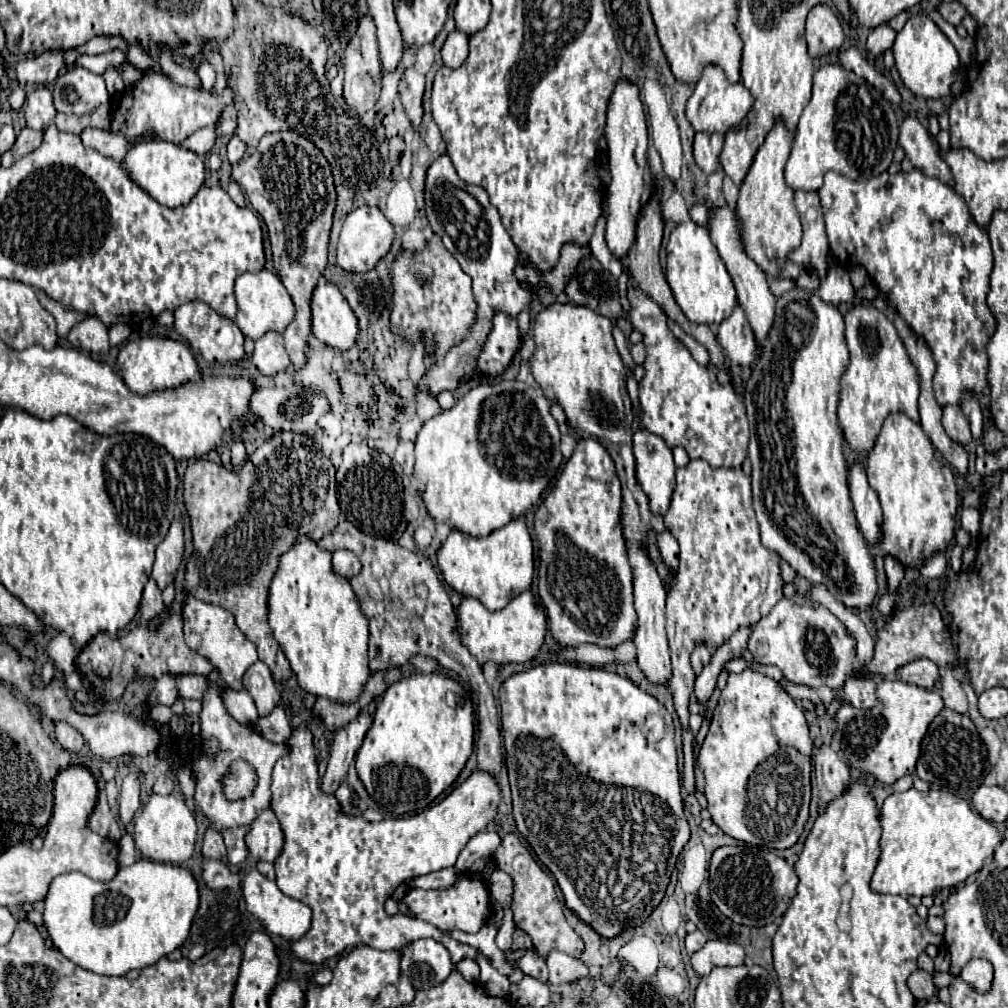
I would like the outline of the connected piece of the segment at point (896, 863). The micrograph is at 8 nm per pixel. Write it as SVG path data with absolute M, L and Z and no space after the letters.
M910 788L906 792L890 794L882 804L882 856L874 870L870 888L880 894L900 896L932 896L936 890L952 888L964 882L968 876L978 874L986 858L994 856L996 846L1002 842L998 828L982 818L964 798L952 796L944 790L920 792Z

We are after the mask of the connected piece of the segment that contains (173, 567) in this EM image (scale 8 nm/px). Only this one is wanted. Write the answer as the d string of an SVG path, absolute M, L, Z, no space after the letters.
M174 518L166 538L156 548L152 578L158 582L160 588L164 588L166 584L172 584L172 580L176 576L176 570L178 570L178 566L182 562L182 556L184 556L182 522L180 522L180 518Z

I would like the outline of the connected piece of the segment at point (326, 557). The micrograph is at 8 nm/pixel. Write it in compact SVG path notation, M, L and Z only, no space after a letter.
M300 536L288 552L278 558L278 570L270 582L268 590L268 610L270 628L280 648L284 650L302 690L326 696L336 702L354 702L366 680L370 678L368 668L368 618L360 610L358 598L350 586L348 578L342 578L332 568L332 552L322 550L318 540L310 536Z

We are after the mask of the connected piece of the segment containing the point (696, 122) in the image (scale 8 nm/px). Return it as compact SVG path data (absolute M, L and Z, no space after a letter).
M708 64L702 70L702 76L696 82L696 88L694 88L692 96L688 98L686 118L690 120L690 124L692 124L694 130L724 134L726 130L730 130L730 126L736 126L748 114L748 110L752 108L752 104L754 104L752 94L740 82L732 84L718 66Z

